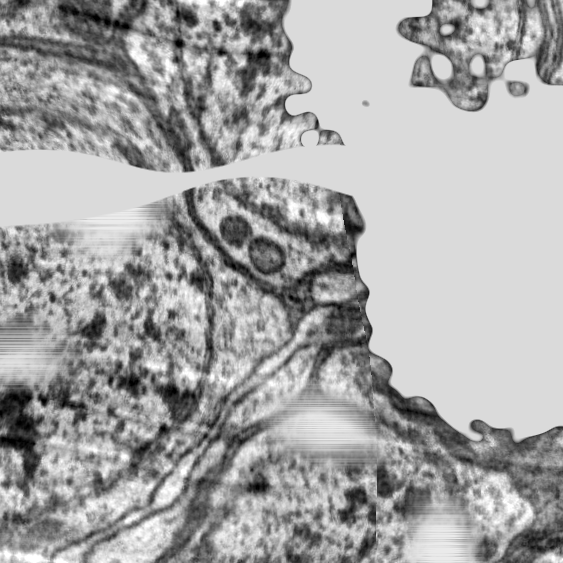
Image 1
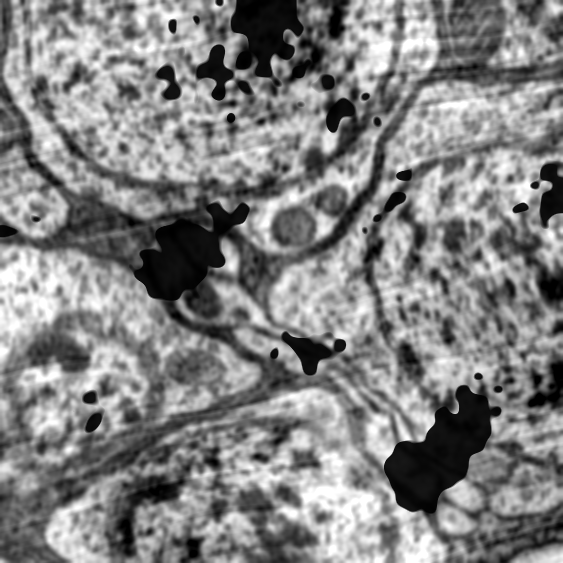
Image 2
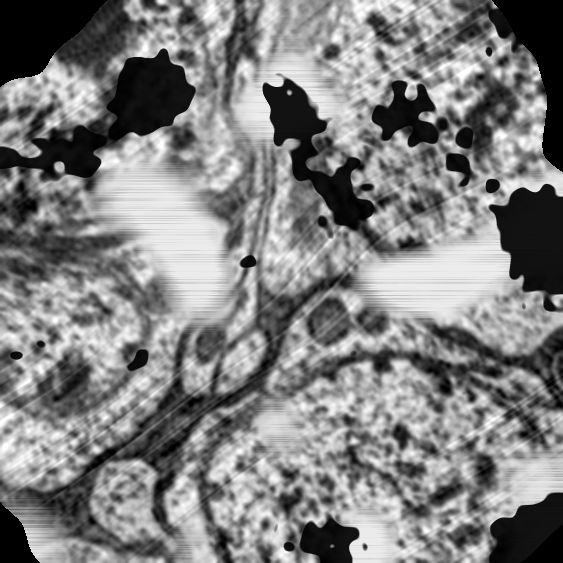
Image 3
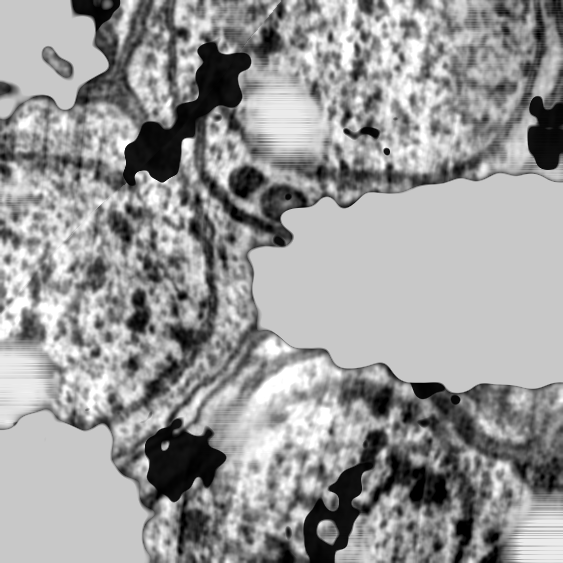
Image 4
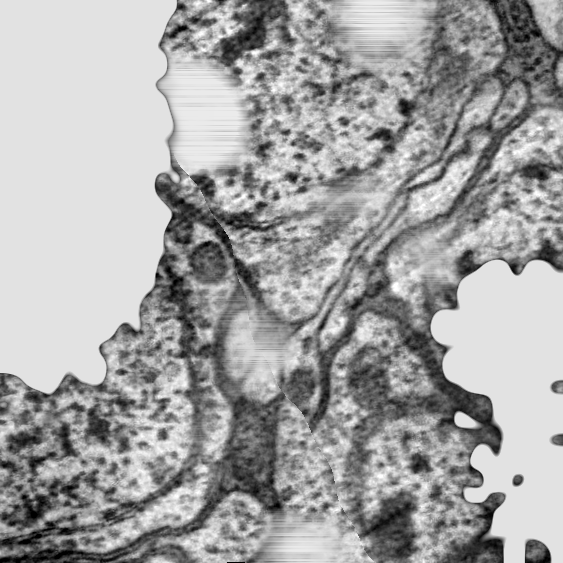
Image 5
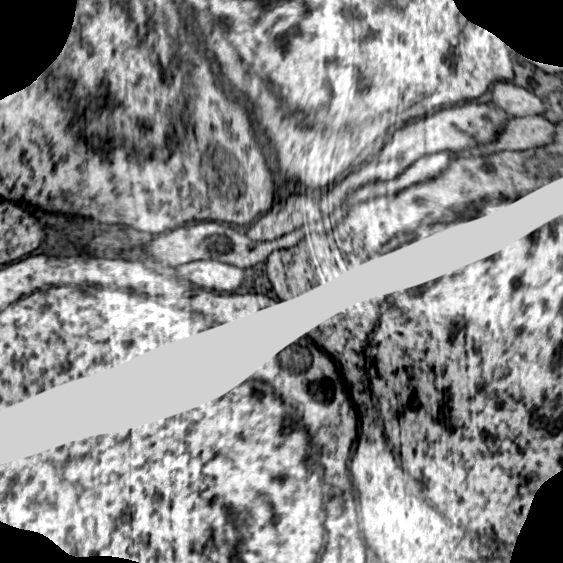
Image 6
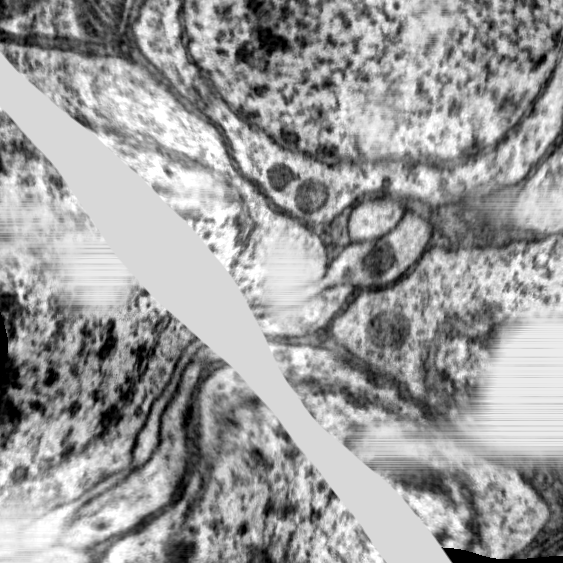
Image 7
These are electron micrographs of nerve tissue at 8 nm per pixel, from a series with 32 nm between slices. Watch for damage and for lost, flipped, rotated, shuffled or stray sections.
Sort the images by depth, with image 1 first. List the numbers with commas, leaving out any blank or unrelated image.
1, 4, 7, 6, 2, 5, 3

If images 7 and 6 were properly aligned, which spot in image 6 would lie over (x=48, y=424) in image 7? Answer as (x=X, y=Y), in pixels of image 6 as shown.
(x=541, y=278)

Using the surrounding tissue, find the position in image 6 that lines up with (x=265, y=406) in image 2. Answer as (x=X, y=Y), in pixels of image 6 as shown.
(x=291, y=142)

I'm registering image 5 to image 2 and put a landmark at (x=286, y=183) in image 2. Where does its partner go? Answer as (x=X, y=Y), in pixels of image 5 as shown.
(x=171, y=273)

